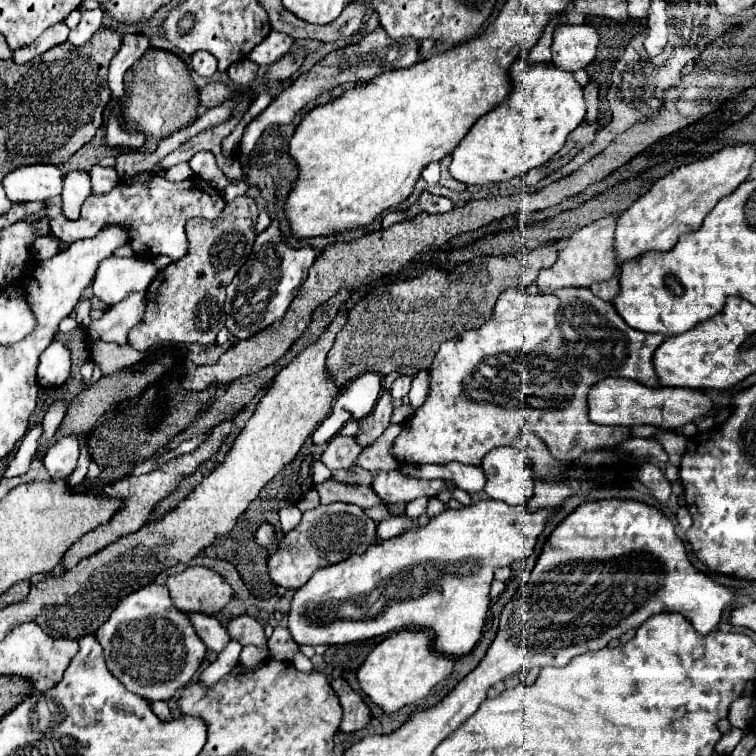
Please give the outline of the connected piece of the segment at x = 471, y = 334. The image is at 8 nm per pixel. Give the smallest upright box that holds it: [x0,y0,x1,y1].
[392,287,664,465]

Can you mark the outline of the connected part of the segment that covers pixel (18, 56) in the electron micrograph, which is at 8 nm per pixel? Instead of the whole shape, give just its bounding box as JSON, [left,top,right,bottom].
[14,21,68,63]

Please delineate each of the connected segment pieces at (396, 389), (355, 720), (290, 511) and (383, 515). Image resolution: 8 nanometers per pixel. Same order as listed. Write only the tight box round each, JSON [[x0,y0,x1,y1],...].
[[392,375,412,399],[332,677,370,733],[280,507,302,533],[365,505,392,523]]

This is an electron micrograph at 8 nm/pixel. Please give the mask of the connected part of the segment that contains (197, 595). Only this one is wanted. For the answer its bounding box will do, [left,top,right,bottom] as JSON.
[166,567,234,615]

